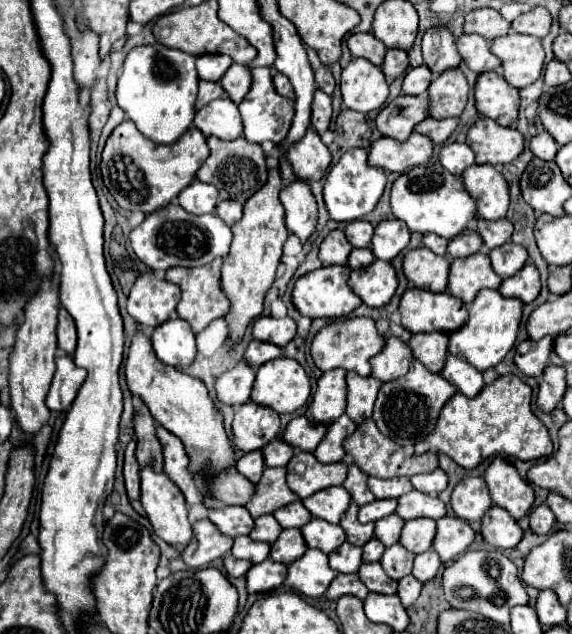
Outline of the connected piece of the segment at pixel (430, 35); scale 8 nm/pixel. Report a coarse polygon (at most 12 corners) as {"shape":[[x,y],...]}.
{"shape":[[448,27],[424,33],[422,57],[432,73],[462,61]]}

